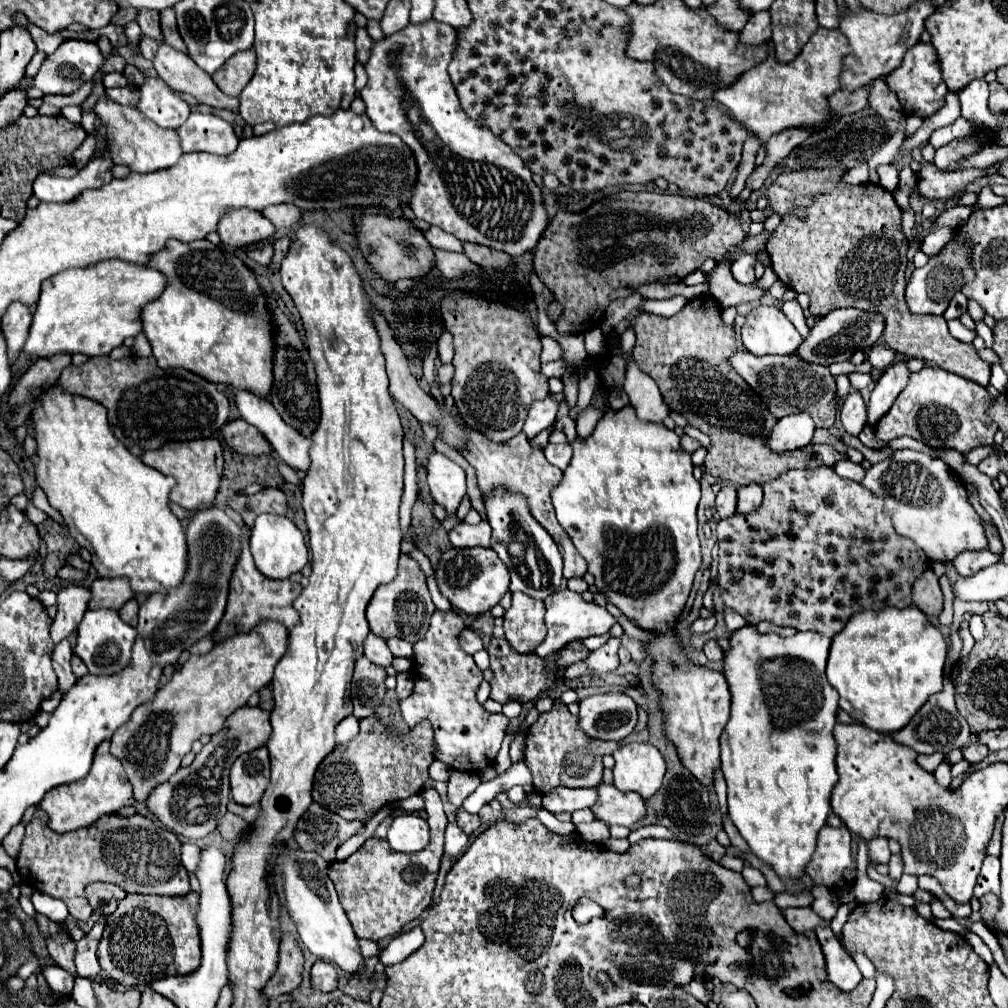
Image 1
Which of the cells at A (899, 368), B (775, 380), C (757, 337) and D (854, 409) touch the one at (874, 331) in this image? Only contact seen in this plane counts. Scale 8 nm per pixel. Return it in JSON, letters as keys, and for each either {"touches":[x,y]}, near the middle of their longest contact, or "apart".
{"A":"apart","B":{"touches":[810,361]},"C":{"touches":[799,347]},"D":"apart"}

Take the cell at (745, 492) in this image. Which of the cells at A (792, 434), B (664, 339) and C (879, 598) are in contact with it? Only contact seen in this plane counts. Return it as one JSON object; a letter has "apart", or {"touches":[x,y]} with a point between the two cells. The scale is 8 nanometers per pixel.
{"A":"apart","B":{"touches":[750,483]},"C":{"touches":[754,509]}}

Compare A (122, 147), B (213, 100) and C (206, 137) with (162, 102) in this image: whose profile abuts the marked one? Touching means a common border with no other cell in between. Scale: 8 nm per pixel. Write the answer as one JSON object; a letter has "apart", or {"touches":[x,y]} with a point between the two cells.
{"A":{"touches":[154,122]},"B":{"touches":[166,82]},"C":{"touches":[183,122]}}

